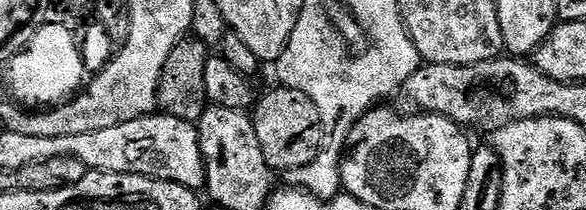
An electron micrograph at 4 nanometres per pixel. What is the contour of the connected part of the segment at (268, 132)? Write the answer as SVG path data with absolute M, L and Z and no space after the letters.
M293 85L278 87L253 104L252 118L260 149L264 149L264 161L268 161L271 172L295 171L318 156L322 144L322 122L315 96L306 95Z

